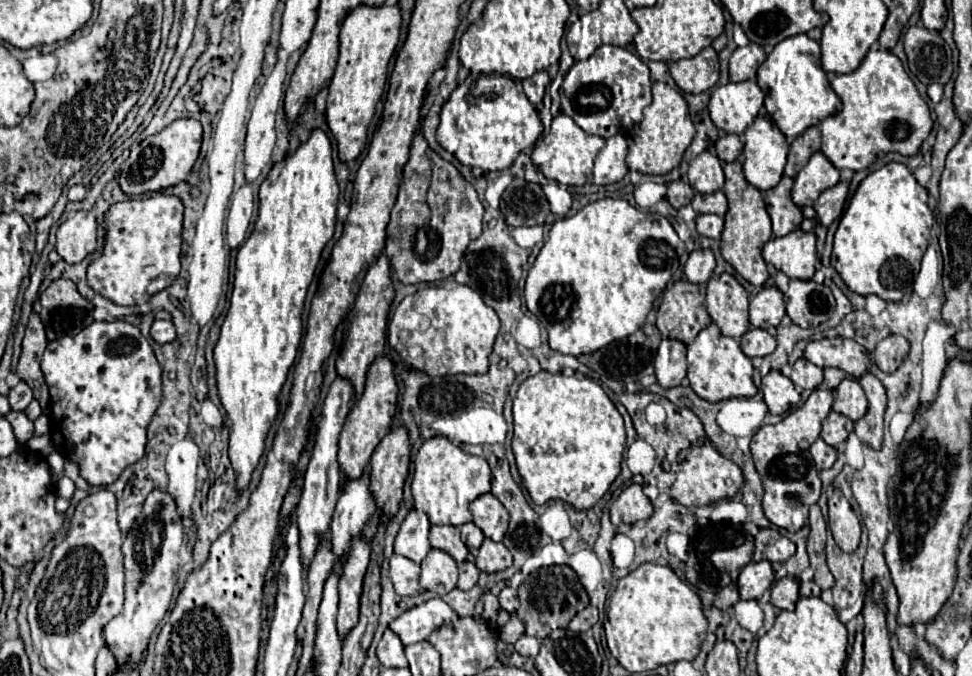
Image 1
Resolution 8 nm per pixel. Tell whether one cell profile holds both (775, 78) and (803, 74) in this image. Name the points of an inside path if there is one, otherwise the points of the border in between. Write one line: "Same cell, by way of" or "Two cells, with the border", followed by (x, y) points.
Same cell, by way of (772, 73), (789, 57)

